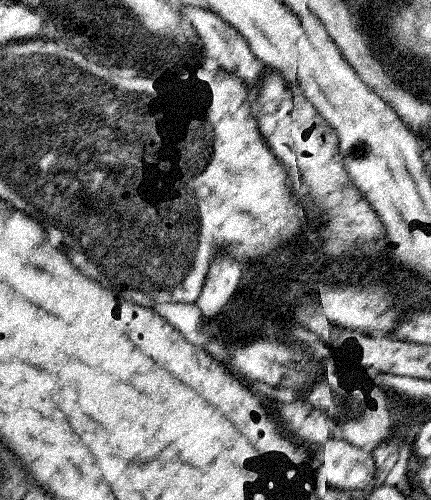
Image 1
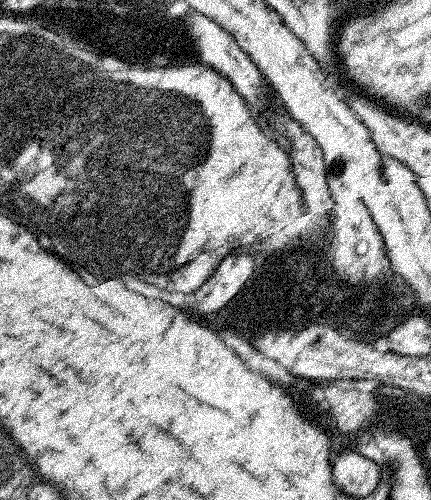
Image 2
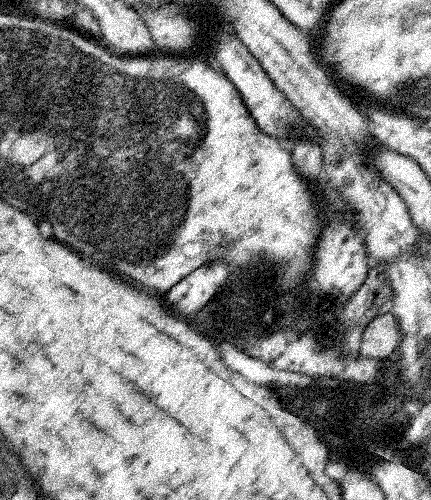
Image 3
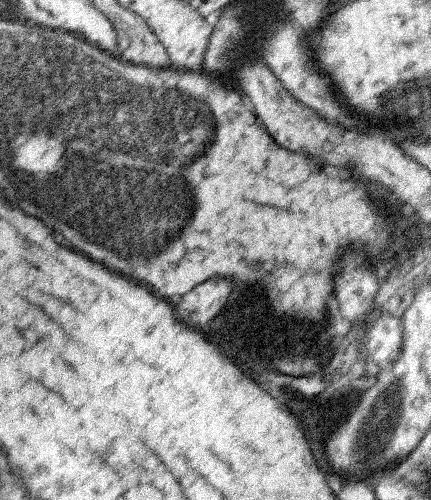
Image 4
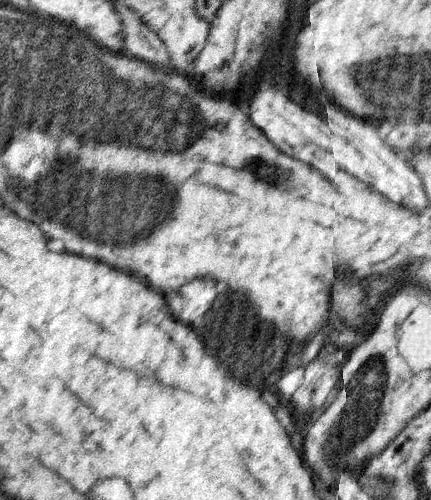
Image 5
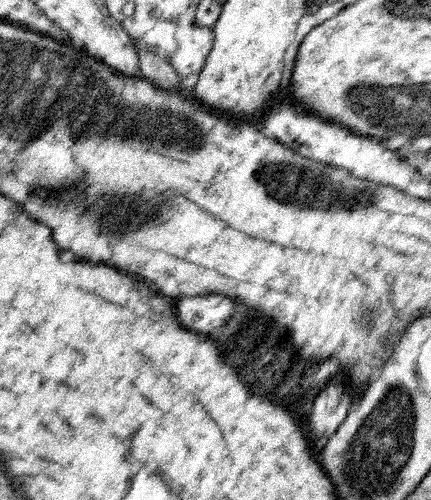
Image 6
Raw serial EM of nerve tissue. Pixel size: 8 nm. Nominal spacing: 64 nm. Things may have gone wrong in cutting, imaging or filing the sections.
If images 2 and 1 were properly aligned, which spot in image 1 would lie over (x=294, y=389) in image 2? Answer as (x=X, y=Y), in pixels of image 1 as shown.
(x=283, y=403)

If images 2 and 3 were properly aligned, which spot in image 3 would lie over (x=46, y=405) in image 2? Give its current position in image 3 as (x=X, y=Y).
(x=46, y=415)

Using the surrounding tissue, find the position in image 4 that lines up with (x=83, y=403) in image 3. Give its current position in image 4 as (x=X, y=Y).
(x=72, y=397)

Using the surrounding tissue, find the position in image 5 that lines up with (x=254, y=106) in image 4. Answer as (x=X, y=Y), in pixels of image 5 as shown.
(x=248, y=108)

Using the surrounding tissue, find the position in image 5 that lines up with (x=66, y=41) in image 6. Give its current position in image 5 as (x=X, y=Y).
(x=54, y=25)

